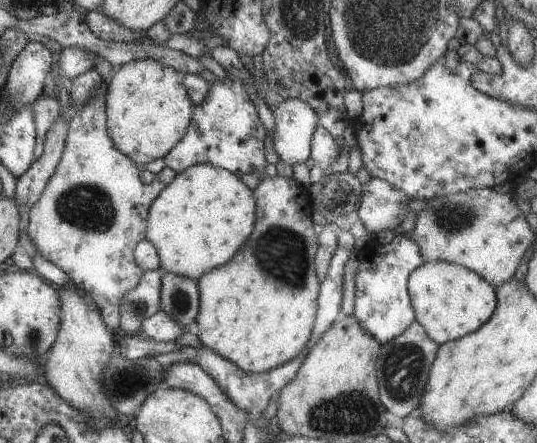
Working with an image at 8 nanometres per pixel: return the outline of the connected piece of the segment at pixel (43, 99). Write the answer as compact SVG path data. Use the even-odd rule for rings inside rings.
M41 93L32 102L33 120L34 120L34 149L33 156L36 159L42 153L44 145L45 133L50 129L50 126L55 119L61 114L61 109L55 97L47 96Z

